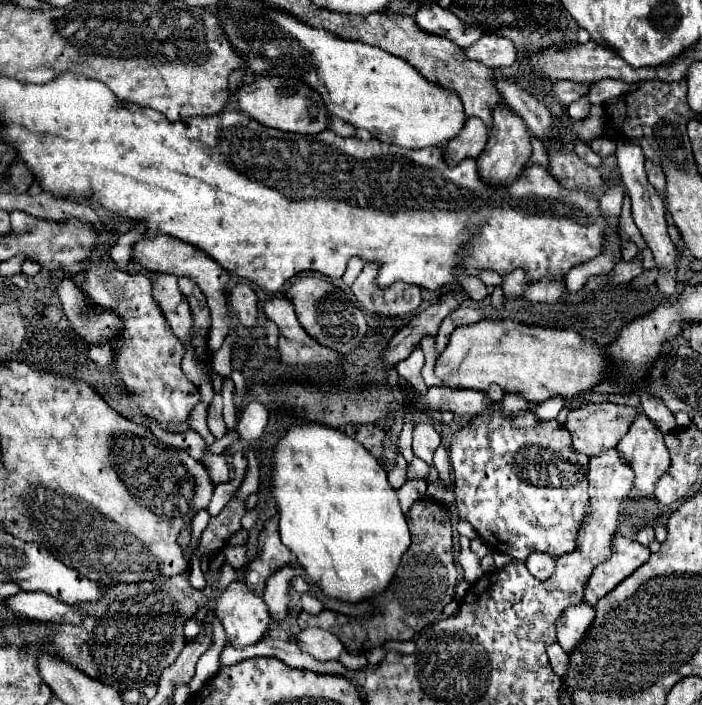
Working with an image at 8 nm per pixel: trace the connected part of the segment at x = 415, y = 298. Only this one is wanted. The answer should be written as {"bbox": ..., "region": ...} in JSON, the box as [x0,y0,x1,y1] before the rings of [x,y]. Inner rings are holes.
{"bbox":[351,264,423,318],"region":[[[365,264],[365,268],[351,286],[351,292],[363,310],[379,316],[399,318],[415,312],[423,302],[421,290],[417,286],[397,282],[385,290],[379,290],[375,286],[375,278],[377,278],[377,266]]]}

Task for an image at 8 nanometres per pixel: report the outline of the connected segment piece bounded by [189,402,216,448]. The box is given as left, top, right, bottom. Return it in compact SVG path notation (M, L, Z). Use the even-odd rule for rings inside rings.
M199 402L192 410L189 423L193 430L199 433L204 439L207 448L215 442L215 437L211 434L207 425L209 405L204 402Z

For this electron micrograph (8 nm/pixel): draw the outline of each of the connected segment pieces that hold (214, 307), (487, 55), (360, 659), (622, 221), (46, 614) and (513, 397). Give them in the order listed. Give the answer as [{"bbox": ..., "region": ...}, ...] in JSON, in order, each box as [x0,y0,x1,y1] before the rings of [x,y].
[{"bbox":[133,236,231,352],"region":[[[157,236],[153,240],[143,238],[141,242],[137,242],[133,246],[133,262],[149,272],[159,270],[159,272],[175,274],[175,276],[191,276],[191,280],[197,282],[197,286],[203,290],[203,294],[207,298],[207,306],[211,310],[211,336],[209,336],[207,346],[211,352],[217,352],[231,328],[229,310],[227,310],[227,292],[225,292],[225,288],[231,280],[231,274],[227,270],[223,270],[213,258],[203,254],[203,250],[199,250],[183,240],[175,240],[171,236]]]},{"bbox":[465,36,515,68],"region":[[[483,36],[471,48],[465,50],[467,58],[479,60],[489,68],[505,68],[515,64],[515,46],[501,36]]]},{"bbox":[339,650,369,670],"region":[[[347,650],[339,656],[339,662],[341,662],[345,668],[349,668],[349,670],[363,670],[363,668],[369,664],[363,652],[361,652],[361,654],[355,654],[355,652],[347,652]]]},{"bbox":[619,194,647,250],"region":[[[627,194],[623,198],[623,212],[621,212],[621,218],[619,218],[619,236],[621,238],[627,238],[627,240],[633,240],[639,250],[645,250],[647,248],[645,240],[641,238],[641,232],[637,230],[637,226],[633,222],[633,216],[631,216],[631,200],[629,200]]]},{"bbox":[5,592,83,622],"region":[[[17,592],[5,598],[5,604],[17,614],[37,622],[81,622],[83,614],[43,592]]]},{"bbox":[501,394,531,416],"region":[[[505,394],[503,402],[501,402],[501,410],[503,410],[507,416],[515,416],[515,414],[519,414],[521,410],[527,410],[529,404],[531,404],[531,402],[527,402],[525,398],[521,398],[521,396],[517,396],[517,394]]]}]

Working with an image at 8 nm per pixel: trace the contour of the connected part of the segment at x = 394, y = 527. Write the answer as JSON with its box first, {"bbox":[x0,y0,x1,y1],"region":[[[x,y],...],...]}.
{"bbox":[273,424,411,604],"region":[[[319,424],[291,428],[273,452],[273,498],[279,508],[281,542],[295,554],[307,578],[319,586],[327,598],[345,604],[359,604],[391,584],[401,556],[411,544],[409,528],[401,512],[397,492],[387,482],[383,466],[359,442],[347,434]]]}

